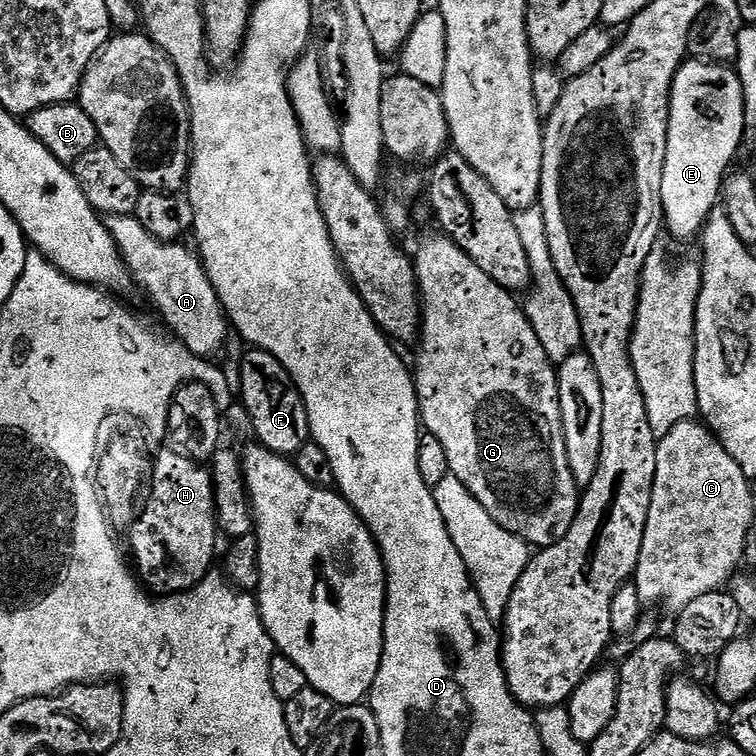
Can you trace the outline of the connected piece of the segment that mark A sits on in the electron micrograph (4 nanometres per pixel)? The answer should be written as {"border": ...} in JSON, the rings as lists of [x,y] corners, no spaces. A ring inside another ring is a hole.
{"border":[[[135,215],[113,216],[106,225],[135,287],[140,287],[152,299],[153,306],[168,323],[167,331],[185,348],[190,349],[193,356],[219,357],[228,343],[230,325],[199,257],[193,251],[187,252],[183,243],[162,244],[146,234],[146,230],[142,230],[142,226],[136,221]]]}

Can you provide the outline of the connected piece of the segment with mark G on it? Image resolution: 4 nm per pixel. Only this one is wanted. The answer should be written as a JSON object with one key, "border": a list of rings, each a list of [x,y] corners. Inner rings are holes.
{"border":[[[435,234],[436,236],[428,236],[420,244],[420,249],[414,255],[414,267],[416,270],[416,285],[420,287],[420,311],[422,319],[420,322],[420,334],[418,337],[418,349],[420,353],[416,356],[416,368],[414,364],[414,379],[416,381],[416,401],[420,404],[420,418],[423,427],[426,429],[427,435],[438,438],[438,442],[442,442],[442,450],[446,450],[446,462],[451,475],[458,478],[458,482],[462,488],[470,490],[470,494],[474,494],[474,498],[478,498],[478,502],[482,502],[482,506],[486,510],[486,514],[490,514],[490,518],[494,518],[494,522],[498,522],[498,526],[502,526],[510,534],[514,534],[519,540],[523,540],[525,544],[533,549],[549,548],[552,544],[560,541],[570,530],[570,526],[576,517],[576,508],[580,504],[580,496],[574,482],[574,476],[570,474],[570,464],[566,458],[566,442],[564,441],[564,431],[562,430],[562,410],[560,409],[560,399],[558,398],[558,382],[556,381],[557,369],[554,367],[553,361],[548,359],[546,350],[542,346],[542,342],[538,338],[538,334],[532,329],[532,324],[528,321],[527,311],[522,307],[513,293],[507,292],[502,286],[498,286],[498,282],[494,282],[494,278],[490,278],[490,274],[485,274],[478,266],[474,266],[474,262],[469,258],[460,247],[455,244],[449,236],[443,234]]]}

